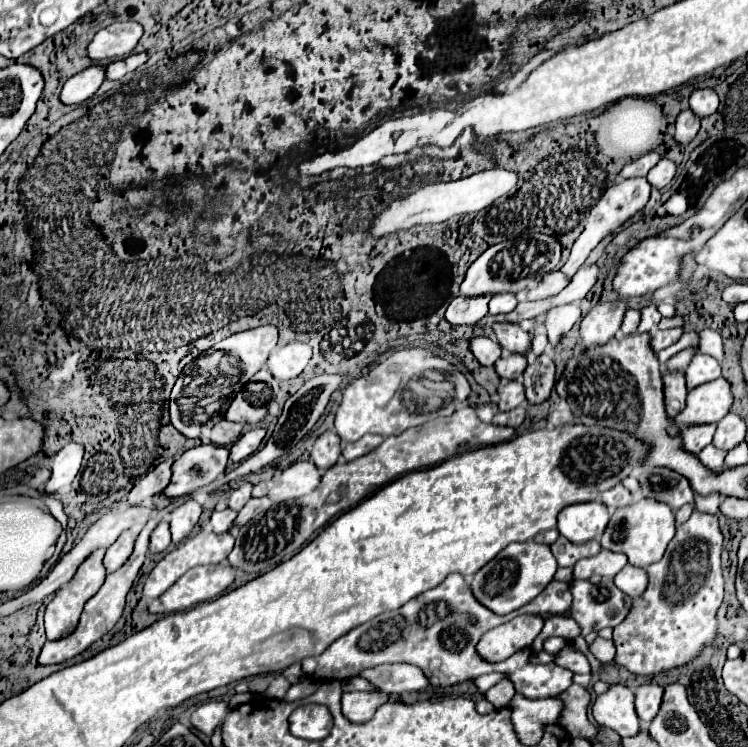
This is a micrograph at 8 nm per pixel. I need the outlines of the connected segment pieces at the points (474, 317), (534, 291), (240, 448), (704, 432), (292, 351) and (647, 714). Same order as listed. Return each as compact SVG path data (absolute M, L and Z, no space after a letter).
M458 296L450 302L450 306L446 310L446 320L454 326L456 324L476 326L480 322L480 318L484 318L488 314L488 302L490 302L490 296L478 296L478 298Z
M552 270L552 272L544 274L542 280L540 280L534 288L530 288L530 290L526 292L526 298L528 298L528 300L542 300L542 298L548 298L548 296L554 296L554 294L558 294L568 282L570 282L570 280L568 280L560 270Z
M254 428L254 430L248 430L246 434L242 434L230 448L230 460L234 464L238 464L238 462L246 460L248 456L252 456L258 450L264 434L266 434L264 428Z
M692 424L692 428L684 428L682 440L684 440L684 448L688 452L698 454L706 444L712 442L716 424Z
M290 342L270 354L268 368L276 380L290 380L306 368L310 356L312 356L312 348L308 344Z
M644 684L636 688L636 712L642 720L642 726L648 726L656 712L660 710L660 700L664 696L664 688L658 684Z

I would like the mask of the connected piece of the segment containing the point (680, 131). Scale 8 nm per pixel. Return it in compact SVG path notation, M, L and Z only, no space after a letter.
M688 108L688 110L682 110L676 118L676 132L674 132L674 138L676 142L680 144L688 144L700 130L700 118Z

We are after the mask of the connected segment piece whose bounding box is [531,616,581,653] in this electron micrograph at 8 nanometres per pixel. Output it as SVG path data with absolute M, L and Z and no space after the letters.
M551 616L544 622L543 629L531 645L531 649L538 653L543 650L543 642L551 636L561 636L573 640L580 635L581 629L571 617Z

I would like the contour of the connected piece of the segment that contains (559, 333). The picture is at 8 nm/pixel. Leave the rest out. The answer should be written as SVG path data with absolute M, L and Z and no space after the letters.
M566 304L566 306L556 306L546 312L546 330L548 330L548 342L558 344L560 338L578 322L582 316L578 304Z

